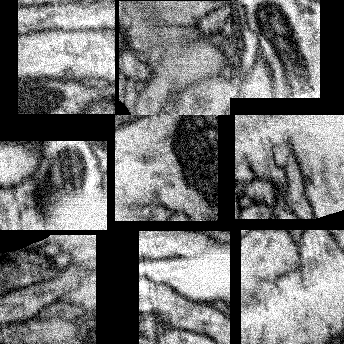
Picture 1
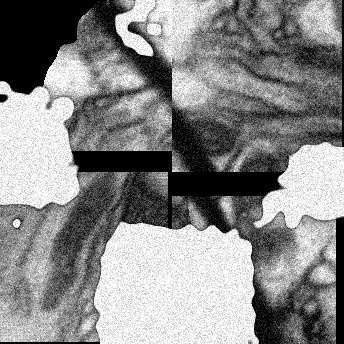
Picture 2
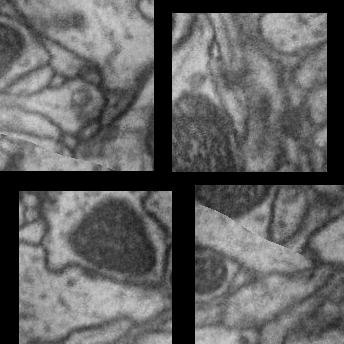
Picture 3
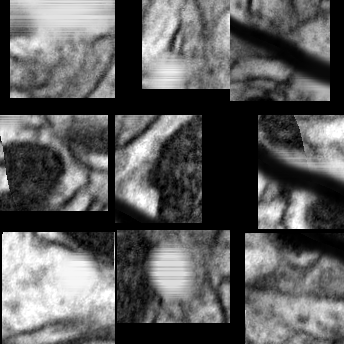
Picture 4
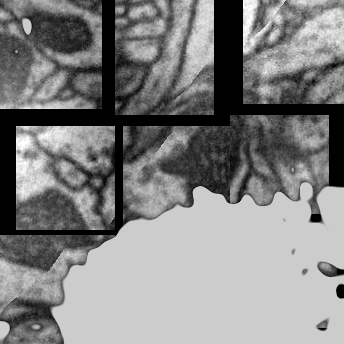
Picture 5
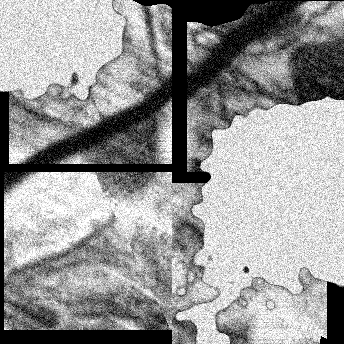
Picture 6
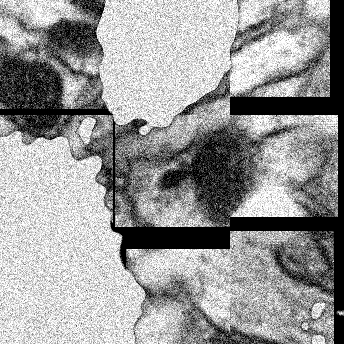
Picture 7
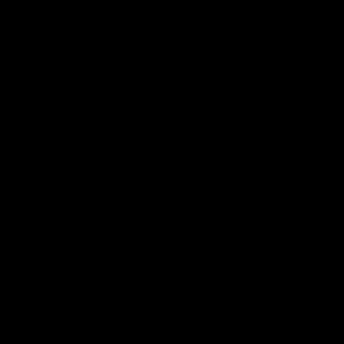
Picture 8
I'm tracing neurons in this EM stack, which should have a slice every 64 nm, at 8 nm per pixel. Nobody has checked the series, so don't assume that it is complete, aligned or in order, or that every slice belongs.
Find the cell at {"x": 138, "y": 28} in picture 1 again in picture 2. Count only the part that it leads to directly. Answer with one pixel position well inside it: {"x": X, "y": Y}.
{"x": 303, "y": 292}

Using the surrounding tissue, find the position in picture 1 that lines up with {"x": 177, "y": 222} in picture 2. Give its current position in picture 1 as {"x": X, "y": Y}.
{"x": 196, "y": 141}

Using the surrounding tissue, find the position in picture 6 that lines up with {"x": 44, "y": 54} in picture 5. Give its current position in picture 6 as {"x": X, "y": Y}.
{"x": 275, "y": 50}

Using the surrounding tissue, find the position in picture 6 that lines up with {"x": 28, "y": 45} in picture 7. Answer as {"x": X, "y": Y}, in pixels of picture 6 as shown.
{"x": 322, "y": 29}

